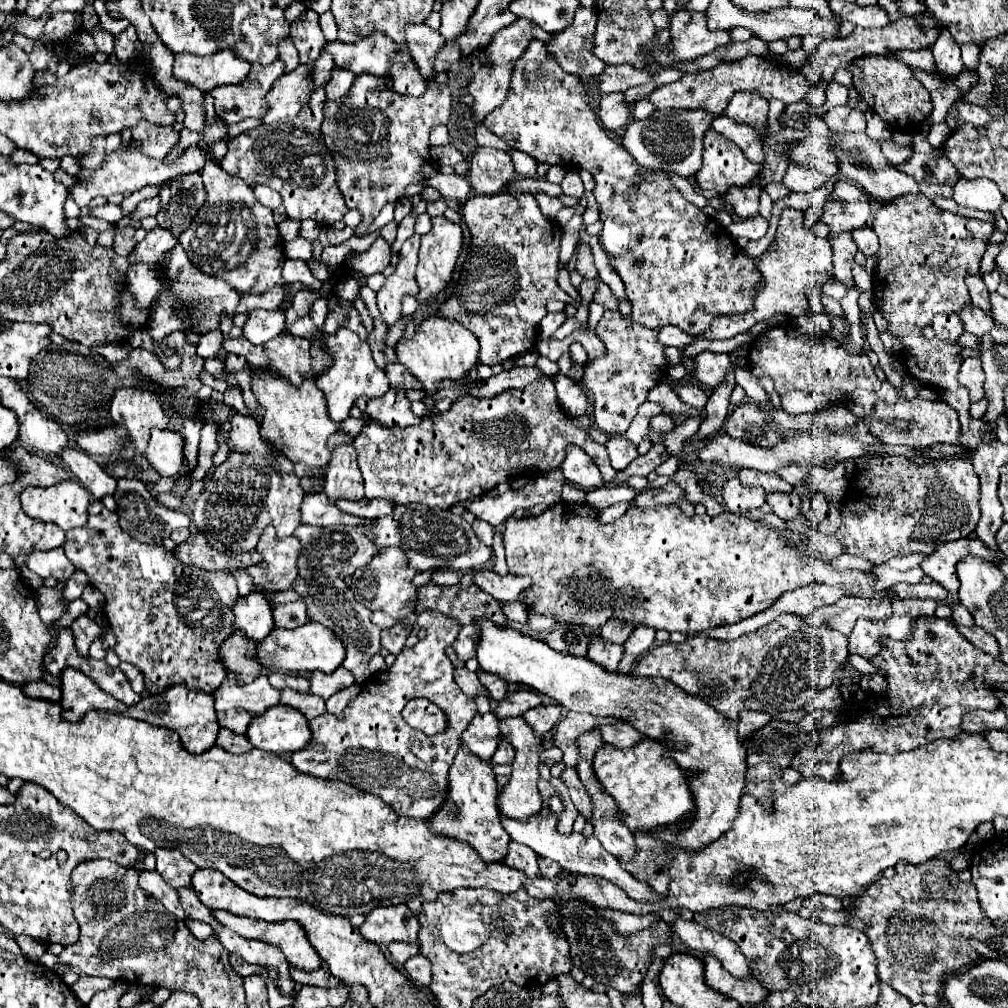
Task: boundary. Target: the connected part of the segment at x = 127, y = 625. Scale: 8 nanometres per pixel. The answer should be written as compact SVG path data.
M92 503L88 507L88 521L84 527L66 533L64 553L76 569L82 569L90 577L90 585L104 593L106 601L102 613L112 627L112 633L116 635L114 651L120 661L128 661L140 667L146 689L152 695L162 693L176 683L186 683L188 687L196 687L206 693L214 693L214 689L220 687L228 671L224 669L218 653L222 641L226 641L234 631L232 605L238 599L236 581L228 571L208 573L206 569L188 567L176 561L174 553L162 545L144 545L134 541L118 525L118 515L108 511L102 503Z

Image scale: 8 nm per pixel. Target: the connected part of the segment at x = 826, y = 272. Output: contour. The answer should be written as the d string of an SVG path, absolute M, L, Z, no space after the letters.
M784 209L780 217L780 225L774 239L776 249L764 251L760 257L756 257L756 267L766 279L764 291L756 295L754 309L742 315L728 315L728 317L716 317L710 325L710 329L704 333L706 339L730 339L738 333L748 331L762 319L786 313L786 315L804 315L806 313L806 295L808 289L814 285L824 285L832 279L832 247L828 239L820 239L814 229L806 229L804 225L804 211Z

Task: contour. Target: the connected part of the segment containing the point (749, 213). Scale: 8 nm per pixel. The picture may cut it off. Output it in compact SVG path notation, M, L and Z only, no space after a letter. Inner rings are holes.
M757 185L732 187L728 193L722 195L722 201L728 201L738 217L754 217L758 213L760 194L761 188Z

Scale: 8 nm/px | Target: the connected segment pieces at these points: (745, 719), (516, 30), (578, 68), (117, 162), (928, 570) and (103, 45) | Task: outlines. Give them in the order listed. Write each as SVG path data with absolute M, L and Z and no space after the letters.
M740 711L738 719L740 719L738 721L740 739L746 739L746 737L750 737L750 733L764 727L772 717L768 713L758 713L758 711Z
M516 19L512 25L508 25L502 31L498 31L492 37L490 45L484 49L490 65L482 65L482 69L476 71L474 77L468 83L468 91L474 97L474 103L472 103L472 121L474 123L482 123L484 117L492 109L496 109L496 107L500 107L504 103L506 89L510 87L510 71L512 71L512 65L518 61L518 57L526 51L528 43L532 41L532 25L534 23L528 21L528 19Z
M588 7L576 9L572 25L564 31L558 31L546 43L548 53L558 61L558 65L580 79L600 75L604 71L604 63L592 57L592 35L596 27L596 11Z
M130 141L126 145L124 153L116 151L114 155L108 157L108 161L102 163L100 169L80 169L80 173L76 175L78 183L74 187L70 187L70 197L78 203L78 207L84 207L98 195L110 197L114 193L134 193L134 191L138 191L146 185L158 185L158 183L168 181L168 179L172 179L176 175L182 175L182 173L202 171L204 163L206 163L206 155L196 145L188 147L184 151L184 155L178 157L174 163L166 163L166 161L158 161L158 159L148 159L144 153L138 151L136 141Z
M966 537L966 539L956 539L940 545L936 551L932 551L922 559L920 567L936 583L946 587L950 593L956 593L960 587L956 579L956 563L968 555L980 555L992 561L992 551L988 551L988 547L980 543L980 539Z
M92 29L90 35L94 37L94 43L96 43L98 51L102 51L106 55L110 55L114 51L114 35L106 33L104 29Z

